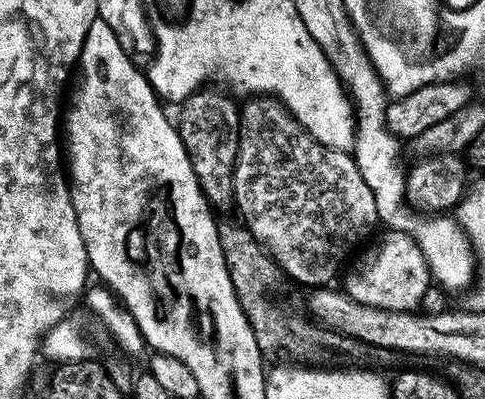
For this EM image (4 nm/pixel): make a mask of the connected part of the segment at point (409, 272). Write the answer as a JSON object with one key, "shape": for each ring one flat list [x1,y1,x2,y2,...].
{"shape":[[389,230,381,239,379,238,369,244,374,246,366,245,365,254,358,253,357,263,355,258,352,265,344,271,343,292,351,300,367,304,371,308,416,311,431,284,429,265,419,244,415,244,412,236,402,234,400,230]]}

